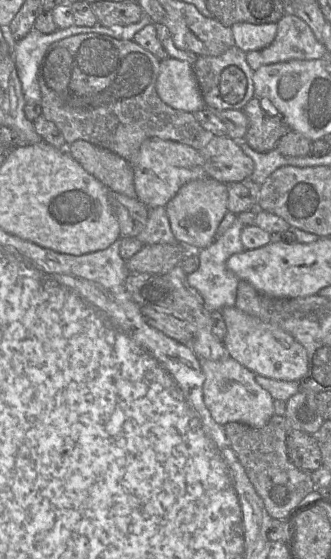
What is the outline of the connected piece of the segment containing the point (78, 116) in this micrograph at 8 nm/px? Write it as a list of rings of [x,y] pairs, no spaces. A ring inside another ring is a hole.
[[[99,33],[77,34],[61,39],[48,47],[38,69],[38,82],[41,90],[42,115],[57,126],[68,145],[74,143],[77,140],[84,140],[99,147],[110,150],[125,158],[129,162],[138,152],[141,144],[149,138],[176,141],[189,145],[200,151],[208,144],[214,135],[211,132],[205,130],[199,124],[193,113],[174,109],[160,99],[156,90],[156,84],[160,71],[161,61],[162,60],[156,58],[152,53],[141,47],[134,40],[118,40],[109,35]]]

